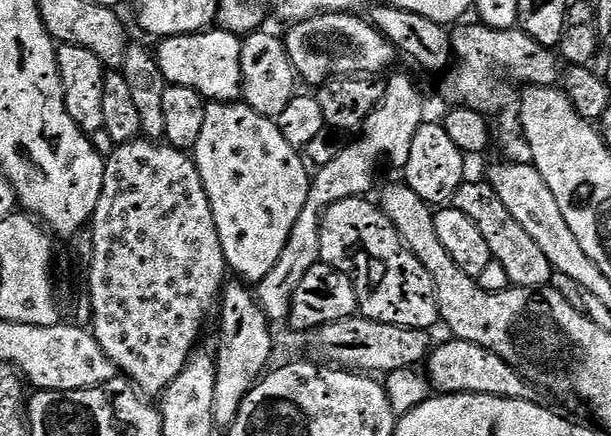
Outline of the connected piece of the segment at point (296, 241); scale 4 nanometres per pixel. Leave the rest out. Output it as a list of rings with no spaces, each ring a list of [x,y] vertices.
[[[392,73],[383,84],[383,99],[377,104],[374,112],[368,116],[361,127],[356,142],[344,145],[329,164],[318,167],[314,171],[309,200],[305,200],[305,208],[301,208],[301,216],[297,216],[297,224],[293,224],[293,232],[289,232],[289,240],[285,244],[285,252],[273,264],[269,276],[257,283],[259,306],[265,312],[271,324],[286,323],[291,311],[291,297],[301,284],[305,272],[321,261],[321,220],[324,210],[333,204],[350,198],[362,198],[370,195],[371,185],[375,182],[375,173],[379,170],[379,158],[399,168],[409,164],[409,152],[413,149],[413,136],[417,136],[417,128],[425,121],[423,115],[423,94],[419,86],[407,74]]]

